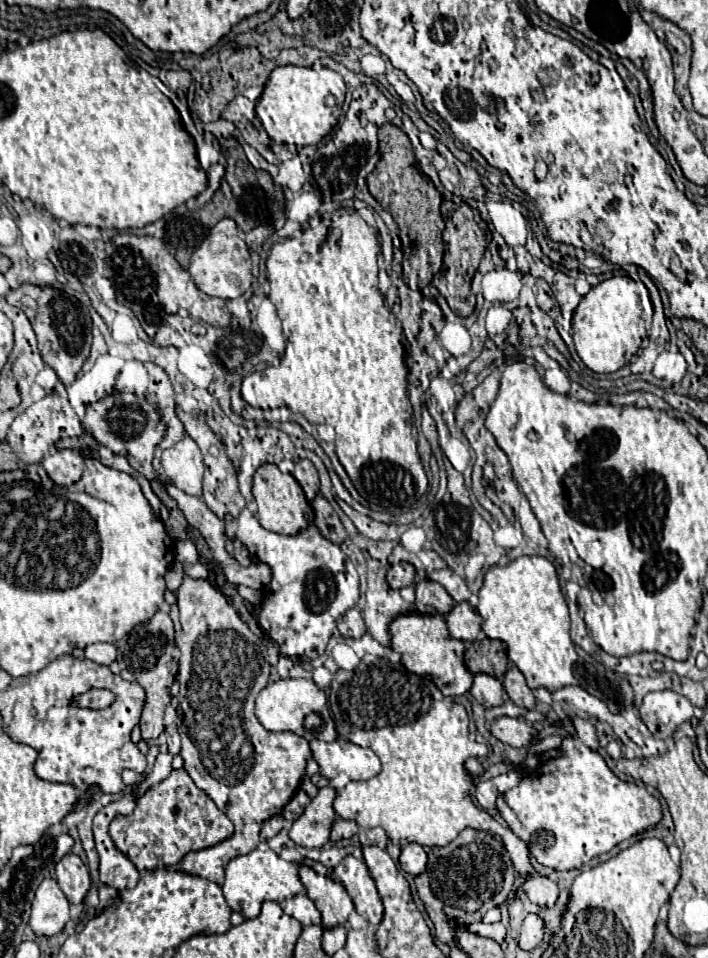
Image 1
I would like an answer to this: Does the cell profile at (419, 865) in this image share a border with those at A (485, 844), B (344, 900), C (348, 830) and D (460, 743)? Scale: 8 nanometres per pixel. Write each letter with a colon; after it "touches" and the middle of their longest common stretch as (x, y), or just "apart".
A: touches (426, 863)
B: apart
C: apart
D: touches (414, 842)

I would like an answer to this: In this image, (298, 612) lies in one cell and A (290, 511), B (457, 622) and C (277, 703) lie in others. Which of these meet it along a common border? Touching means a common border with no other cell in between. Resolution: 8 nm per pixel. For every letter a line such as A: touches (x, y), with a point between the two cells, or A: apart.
A: touches (278, 532)
B: apart
C: apart

